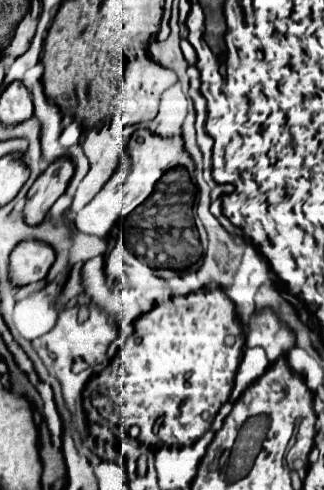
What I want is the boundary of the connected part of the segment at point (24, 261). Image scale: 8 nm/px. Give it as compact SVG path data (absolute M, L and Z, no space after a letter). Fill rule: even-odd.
M22 240L10 254L10 278L16 286L42 280L54 264L56 252L42 240Z

